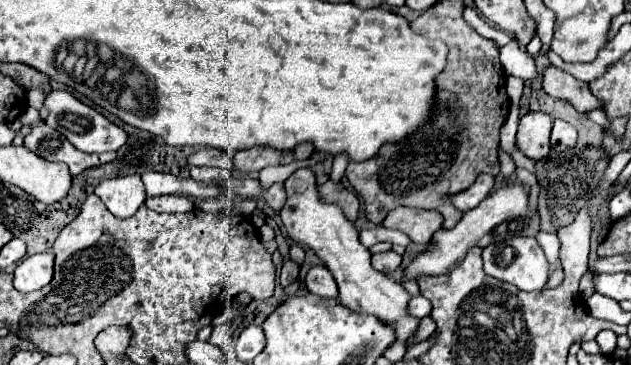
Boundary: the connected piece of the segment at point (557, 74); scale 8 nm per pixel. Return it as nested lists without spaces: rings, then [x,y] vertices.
[[[548,65],[542,73],[542,89],[556,99],[570,101],[580,113],[588,113],[594,107],[602,107],[602,103],[590,93],[588,83],[572,79],[566,71]]]

